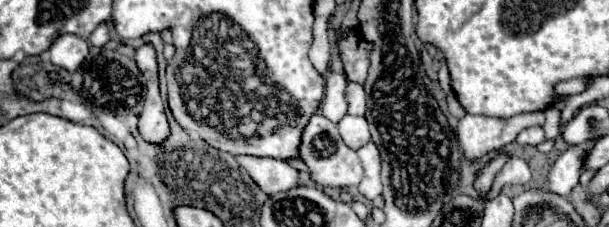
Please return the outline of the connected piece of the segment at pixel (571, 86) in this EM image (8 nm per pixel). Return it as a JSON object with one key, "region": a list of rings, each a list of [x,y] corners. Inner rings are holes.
{"region":[[[570,79],[570,81],[558,81],[554,85],[556,93],[566,93],[566,95],[576,95],[582,93],[586,89],[586,81],[588,79]]]}

